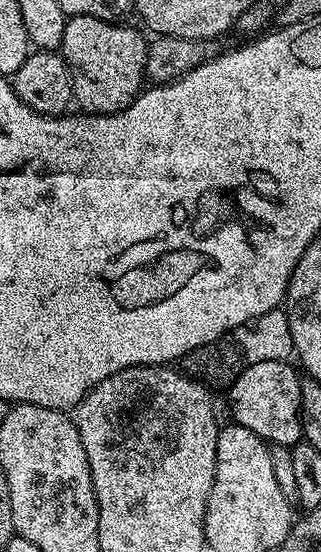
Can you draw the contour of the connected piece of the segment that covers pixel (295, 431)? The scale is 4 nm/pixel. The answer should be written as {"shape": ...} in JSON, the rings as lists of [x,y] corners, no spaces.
{"shape":[[[285,361],[250,363],[241,371],[225,397],[231,404],[230,420],[257,434],[262,441],[275,447],[294,447],[304,440],[303,400],[301,399],[301,377],[296,366]]]}

